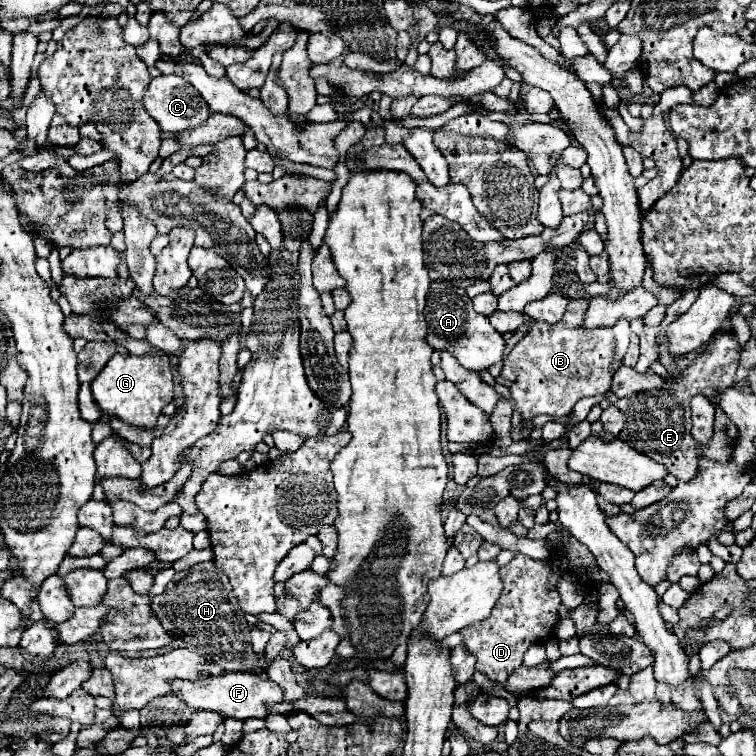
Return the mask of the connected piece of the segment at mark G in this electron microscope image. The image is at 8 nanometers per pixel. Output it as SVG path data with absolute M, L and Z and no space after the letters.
M114 354L102 368L102 372L92 380L90 388L102 416L118 418L124 424L150 430L156 426L156 418L160 416L162 408L170 404L174 398L170 360L168 356L152 356L152 354L144 356Z

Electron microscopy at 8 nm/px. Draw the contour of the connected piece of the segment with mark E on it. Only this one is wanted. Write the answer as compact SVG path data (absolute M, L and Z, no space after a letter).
M732 328L720 330L718 336L706 346L704 354L694 358L694 362L686 368L684 376L678 378L676 384L668 384L662 390L642 392L628 396L626 402L610 404L600 416L600 422L606 432L618 436L638 452L644 452L646 456L652 456L658 462L664 462L678 480L690 482L698 474L700 460L716 460L716 462L730 462L732 452L738 440L738 428L734 428L734 422L718 408L716 412L716 424L714 434L706 444L700 444L692 436L692 422L690 422L690 398L696 394L702 394L710 400L716 400L718 394L734 386L736 368L740 358L740 346L732 332Z

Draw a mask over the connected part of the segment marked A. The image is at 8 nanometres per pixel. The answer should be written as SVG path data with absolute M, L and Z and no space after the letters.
M432 280L424 316L428 322L426 342L436 350L450 352L464 368L480 374L504 358L506 340L490 326L486 316L472 310L472 300L468 298L466 288Z

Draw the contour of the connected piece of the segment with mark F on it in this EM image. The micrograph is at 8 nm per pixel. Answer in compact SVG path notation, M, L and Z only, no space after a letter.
M224 672L222 676L212 676L208 682L190 682L190 680L174 680L172 694L182 696L184 702L194 710L214 710L226 718L248 720L248 718L264 718L266 706L282 702L282 688L272 680L262 680L252 672Z

